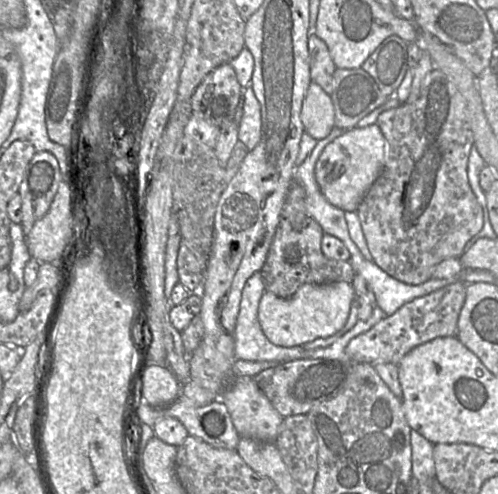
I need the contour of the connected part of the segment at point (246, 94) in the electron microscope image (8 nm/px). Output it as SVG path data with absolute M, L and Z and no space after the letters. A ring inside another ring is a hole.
M251 85L243 89L242 99L243 115L238 128L238 140L251 151L261 137L261 106Z

